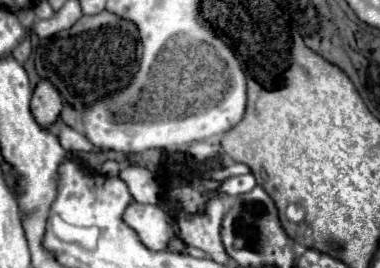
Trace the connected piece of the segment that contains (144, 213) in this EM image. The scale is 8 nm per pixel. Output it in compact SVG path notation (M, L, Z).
M132 202L124 210L124 222L138 234L140 242L154 252L164 250L168 240L174 236L174 218L162 212L158 206Z

